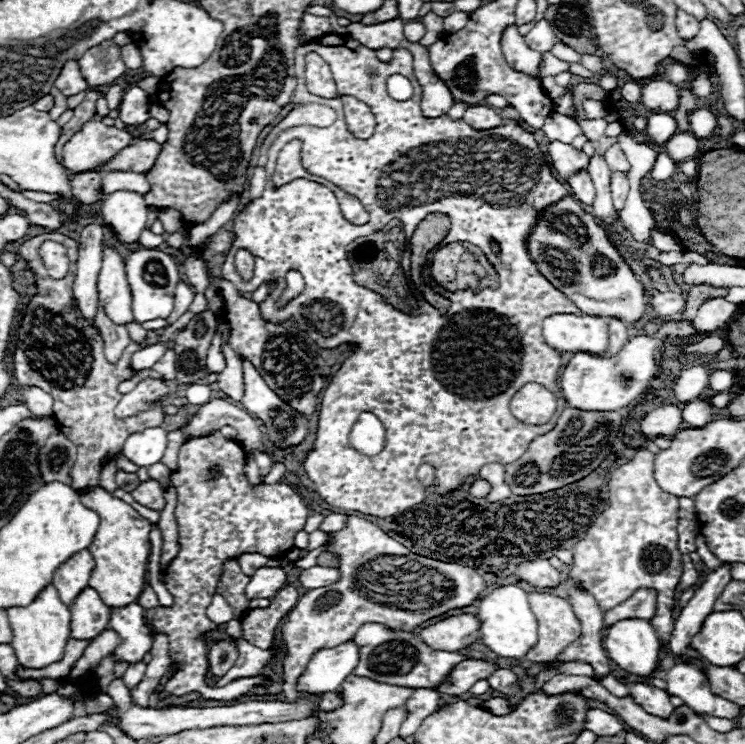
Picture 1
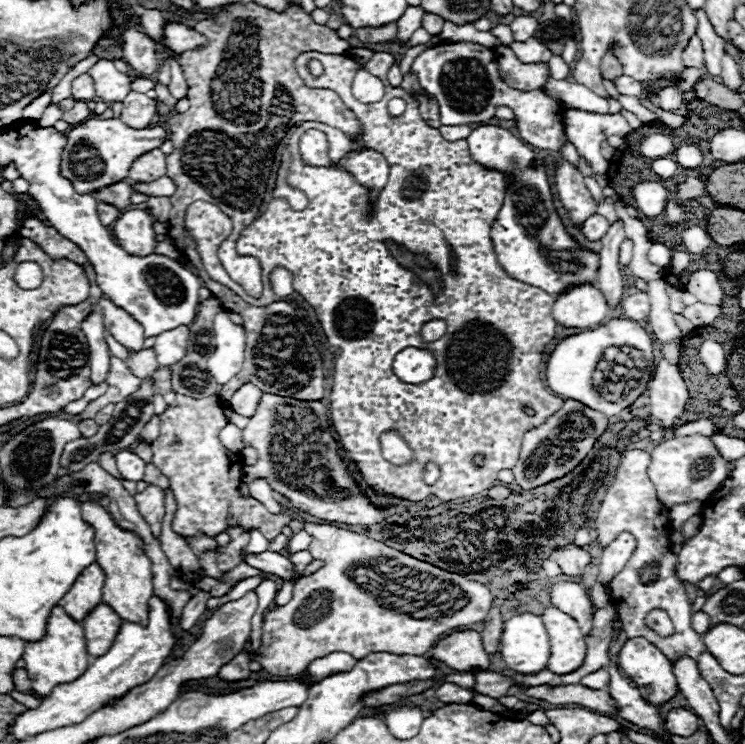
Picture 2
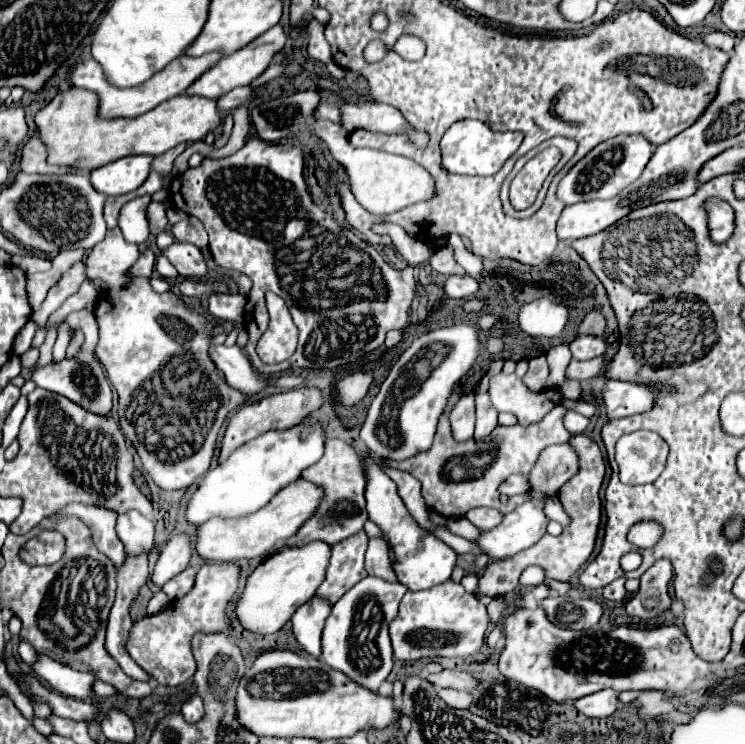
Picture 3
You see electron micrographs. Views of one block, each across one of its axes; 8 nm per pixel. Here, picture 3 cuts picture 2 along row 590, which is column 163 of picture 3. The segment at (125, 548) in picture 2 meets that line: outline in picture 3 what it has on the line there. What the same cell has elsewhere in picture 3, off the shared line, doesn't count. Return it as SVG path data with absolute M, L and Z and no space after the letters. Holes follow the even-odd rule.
M70 88L66 92L56 94L44 108L36 112L34 122L38 126L40 140L48 148L48 164L92 172L108 162L114 162L130 154L160 156L180 142L192 144L196 140L202 140L206 138L208 132L220 126L216 100L200 96L180 94L148 110L146 114L140 114L136 118L116 118L116 120L100 118L96 104L98 98L92 92Z

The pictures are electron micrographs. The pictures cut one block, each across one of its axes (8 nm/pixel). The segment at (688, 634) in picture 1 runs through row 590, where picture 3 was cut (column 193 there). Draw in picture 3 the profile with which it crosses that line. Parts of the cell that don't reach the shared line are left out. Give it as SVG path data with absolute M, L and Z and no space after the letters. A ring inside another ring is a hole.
M198 694L186 698L182 702L182 714L188 722L198 722L204 716L204 706L202 706L202 698Z

